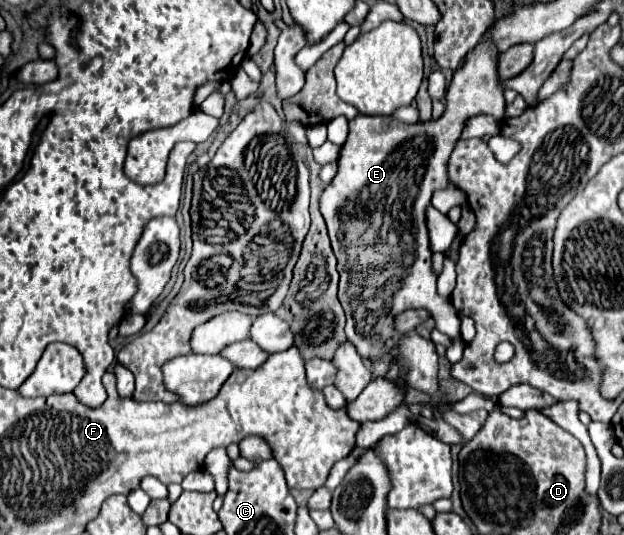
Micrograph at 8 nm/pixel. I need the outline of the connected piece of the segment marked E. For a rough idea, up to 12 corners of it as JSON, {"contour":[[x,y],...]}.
{"contour":[[485,33],[445,113],[357,115],[319,199],[347,339],[371,365],[437,293],[425,211],[467,119],[505,115]]}

